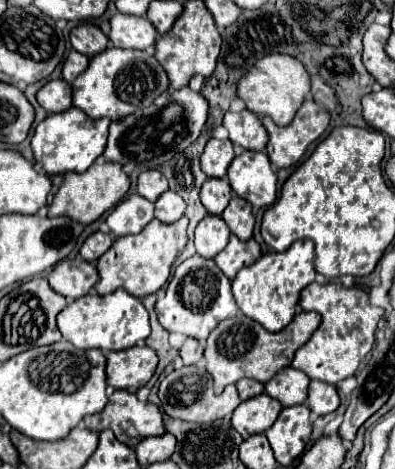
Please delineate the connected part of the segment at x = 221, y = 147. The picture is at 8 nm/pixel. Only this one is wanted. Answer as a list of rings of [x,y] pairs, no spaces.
[[[212,137],[206,143],[206,149],[200,157],[200,165],[208,177],[224,177],[226,169],[234,157],[236,157],[236,153],[234,153],[234,145],[230,139]]]

